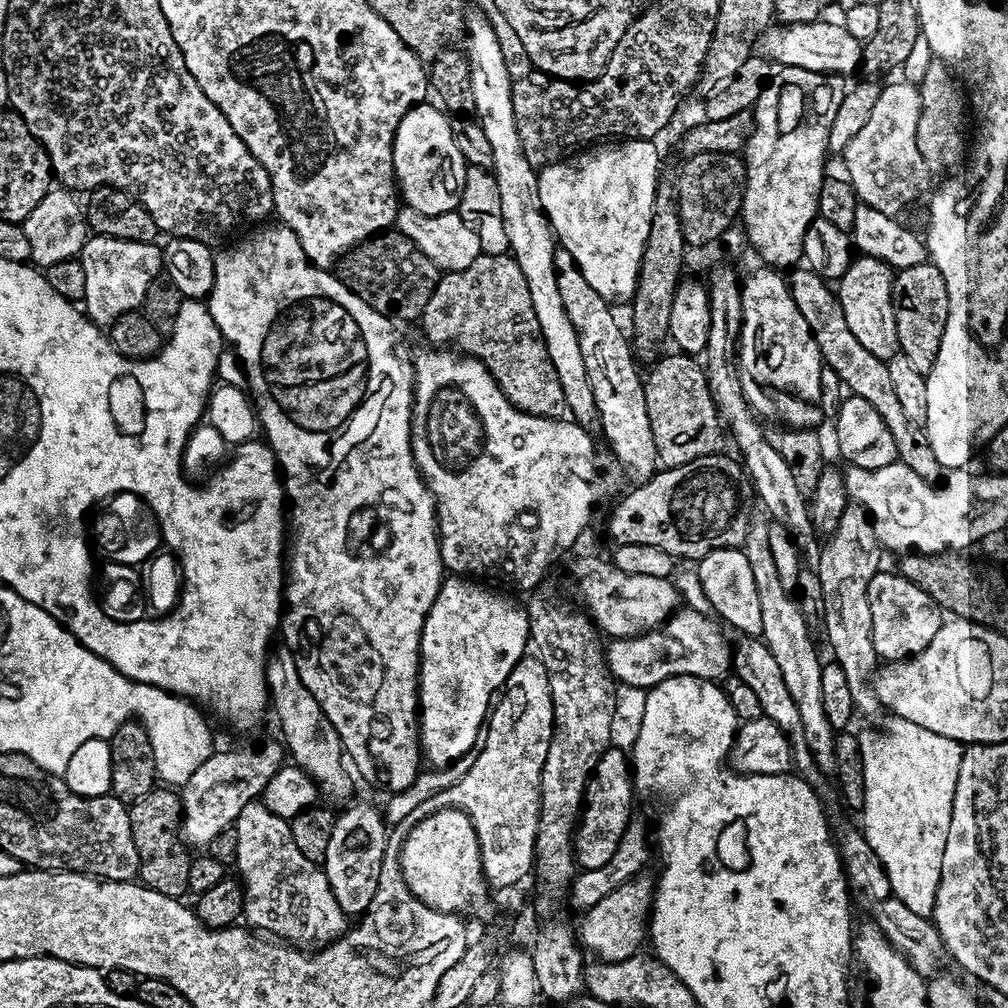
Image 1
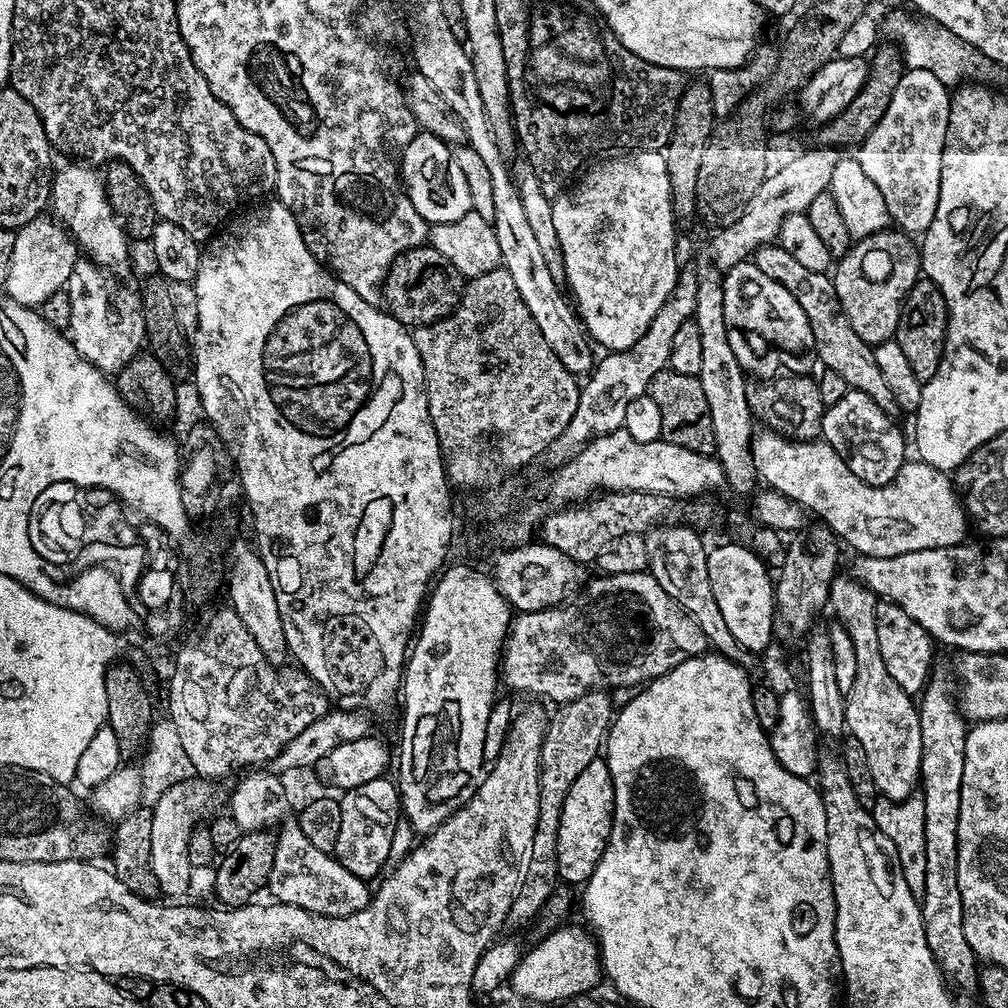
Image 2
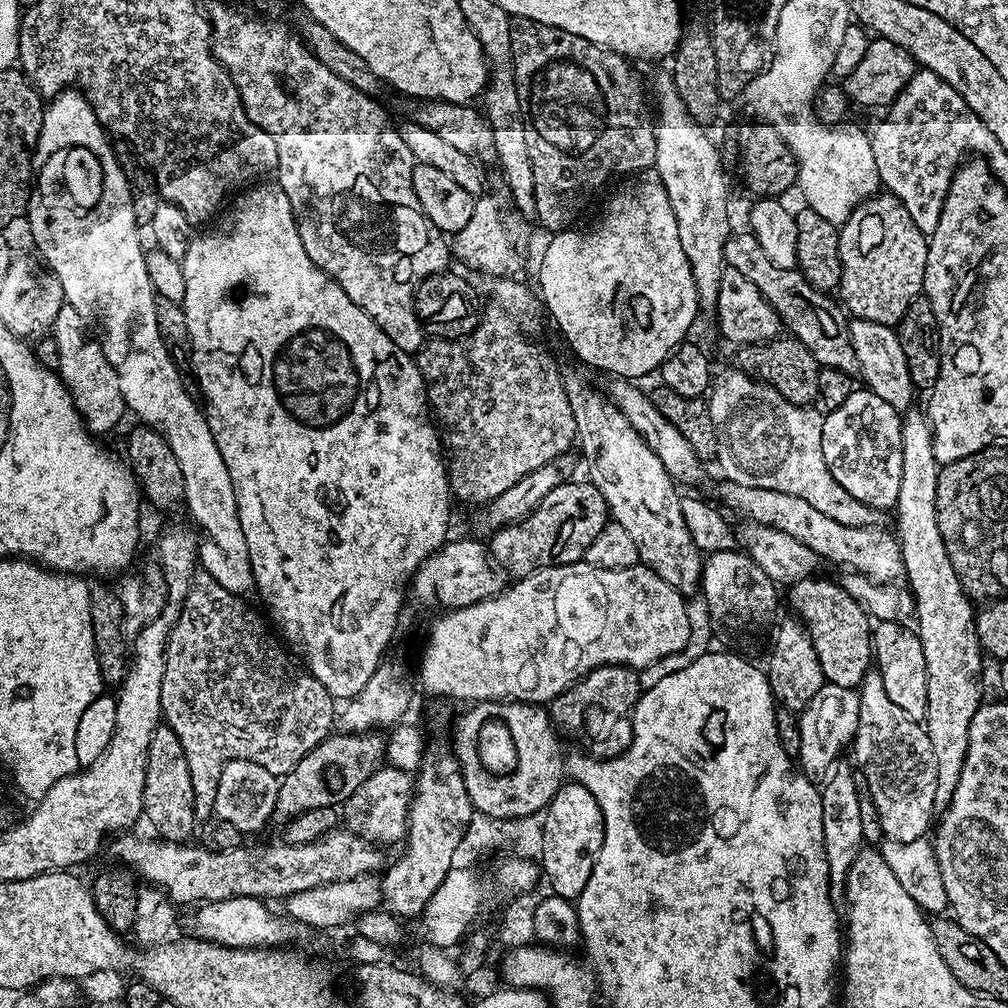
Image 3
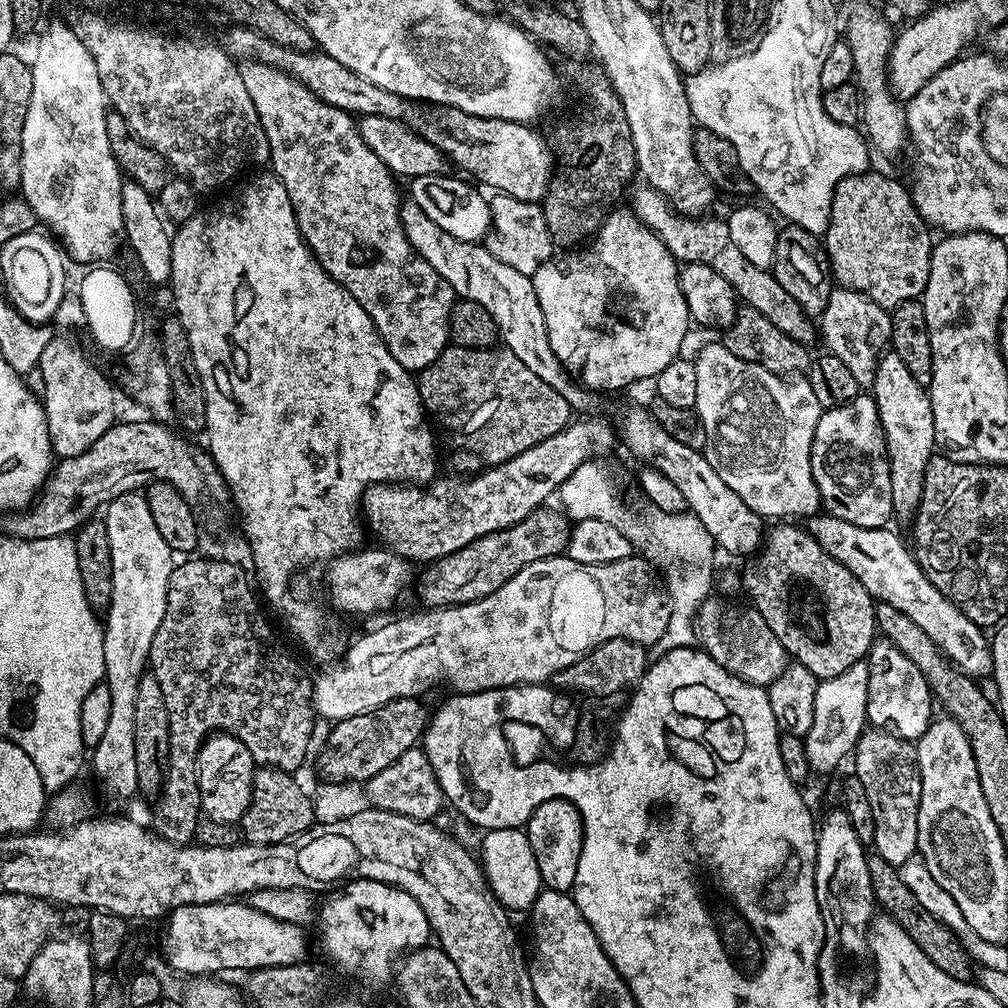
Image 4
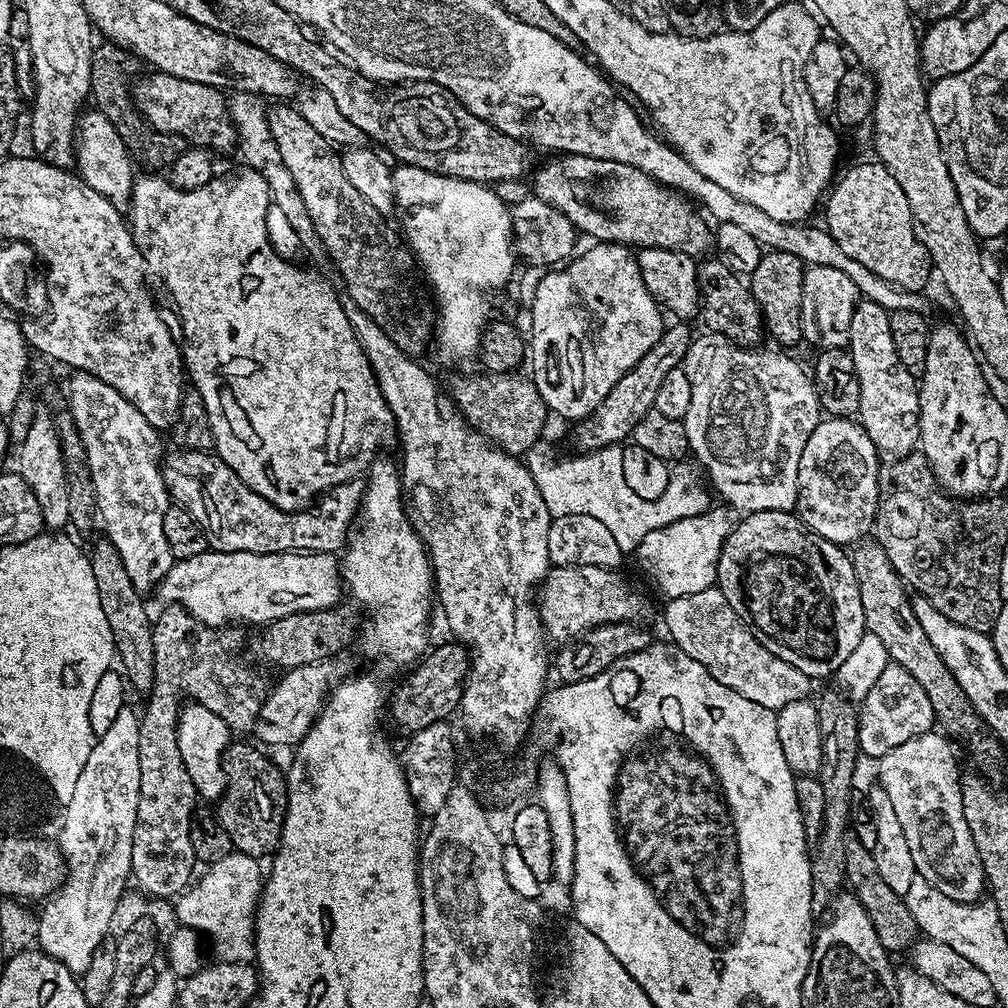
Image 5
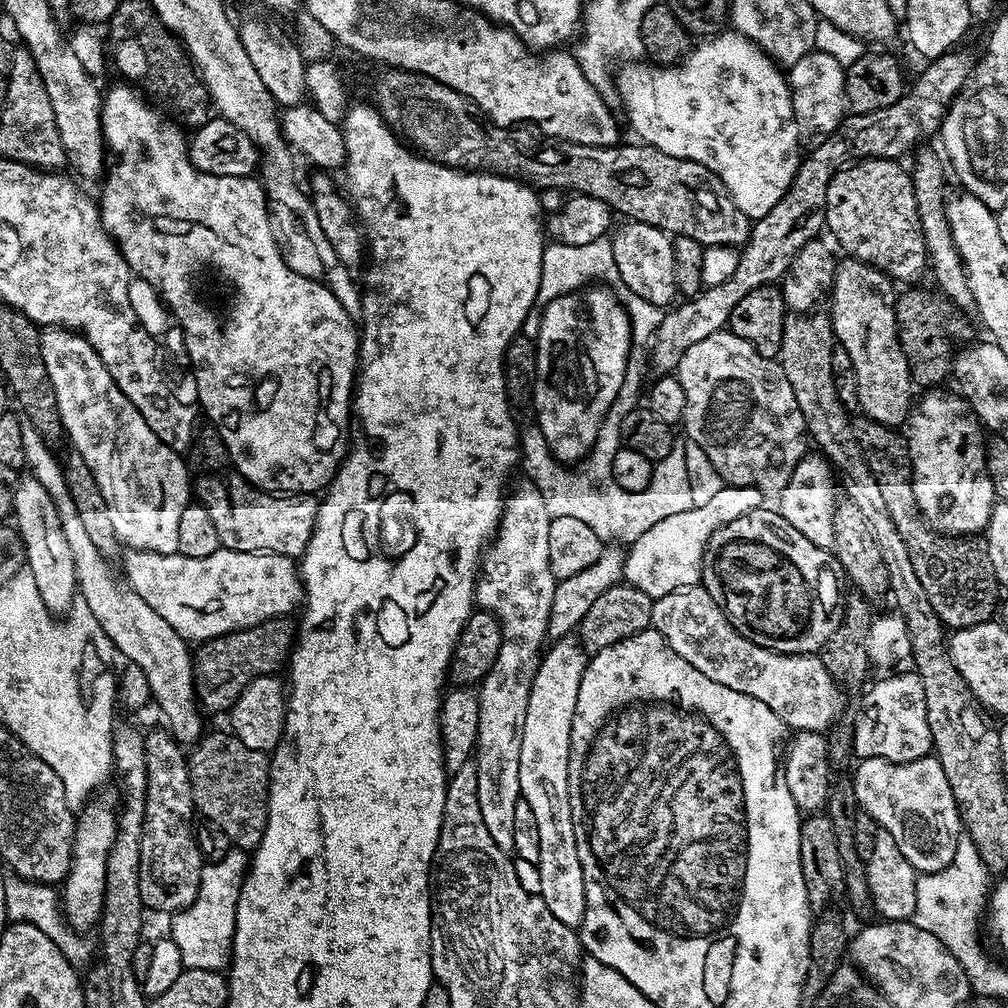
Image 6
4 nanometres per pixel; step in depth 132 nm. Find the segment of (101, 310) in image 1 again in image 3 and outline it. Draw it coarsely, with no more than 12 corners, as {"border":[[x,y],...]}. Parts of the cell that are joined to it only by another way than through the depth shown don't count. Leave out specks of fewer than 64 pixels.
{"border":[[66,302],[52,327],[58,375],[85,427],[116,427],[127,408],[96,341],[72,342],[80,317]]}

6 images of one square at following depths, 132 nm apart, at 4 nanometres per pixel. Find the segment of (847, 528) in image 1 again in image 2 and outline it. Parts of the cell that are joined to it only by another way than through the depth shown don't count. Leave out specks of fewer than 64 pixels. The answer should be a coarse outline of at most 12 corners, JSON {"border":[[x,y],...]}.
{"border":[[851,575],[830,608],[850,634],[846,728],[877,793],[921,783],[920,713],[878,650],[878,597]]}

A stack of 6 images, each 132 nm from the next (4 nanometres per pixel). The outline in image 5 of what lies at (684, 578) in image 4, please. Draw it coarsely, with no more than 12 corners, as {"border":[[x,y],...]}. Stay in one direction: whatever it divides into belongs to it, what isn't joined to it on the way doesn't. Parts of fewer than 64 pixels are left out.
{"border":[[613,445],[524,463],[553,519],[587,514],[635,553],[649,532],[711,507],[694,464],[660,498],[626,484]]}

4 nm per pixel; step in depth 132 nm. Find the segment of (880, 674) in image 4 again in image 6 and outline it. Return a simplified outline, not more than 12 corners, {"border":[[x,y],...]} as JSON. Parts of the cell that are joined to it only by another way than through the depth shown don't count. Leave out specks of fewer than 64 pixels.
{"border":[[915,671],[864,696],[860,760],[914,762],[933,751]]}

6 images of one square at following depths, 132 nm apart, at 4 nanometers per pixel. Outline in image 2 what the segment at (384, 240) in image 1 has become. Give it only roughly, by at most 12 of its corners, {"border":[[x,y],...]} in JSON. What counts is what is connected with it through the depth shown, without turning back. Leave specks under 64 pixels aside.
{"border":[[412,248],[384,277],[387,311],[413,330],[452,314],[466,277]]}

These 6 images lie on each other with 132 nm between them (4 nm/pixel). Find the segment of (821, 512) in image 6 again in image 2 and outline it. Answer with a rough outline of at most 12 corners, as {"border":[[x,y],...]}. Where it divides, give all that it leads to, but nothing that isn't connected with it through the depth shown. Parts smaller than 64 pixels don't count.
{"border":[[874,398],[825,407],[823,443],[872,488],[906,463],[904,436]]}

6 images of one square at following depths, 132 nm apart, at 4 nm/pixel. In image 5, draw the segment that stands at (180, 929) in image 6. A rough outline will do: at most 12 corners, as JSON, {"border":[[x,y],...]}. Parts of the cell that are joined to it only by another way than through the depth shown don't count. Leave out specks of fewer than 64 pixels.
{"border":[[233,851],[176,901],[221,961],[253,963],[264,869]]}

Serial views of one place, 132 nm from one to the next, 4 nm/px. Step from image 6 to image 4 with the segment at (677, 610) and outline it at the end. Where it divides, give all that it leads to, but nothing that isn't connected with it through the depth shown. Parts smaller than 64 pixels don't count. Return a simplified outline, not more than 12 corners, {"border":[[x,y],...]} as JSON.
{"border":[[701,602],[695,643],[747,684],[767,686],[788,651],[751,606]]}

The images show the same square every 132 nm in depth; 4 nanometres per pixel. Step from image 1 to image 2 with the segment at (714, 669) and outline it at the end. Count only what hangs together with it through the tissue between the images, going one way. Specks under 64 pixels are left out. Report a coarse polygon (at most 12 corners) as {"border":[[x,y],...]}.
{"border":[[652,573],[592,580],[592,604],[521,612],[516,692],[568,704],[706,652]]}

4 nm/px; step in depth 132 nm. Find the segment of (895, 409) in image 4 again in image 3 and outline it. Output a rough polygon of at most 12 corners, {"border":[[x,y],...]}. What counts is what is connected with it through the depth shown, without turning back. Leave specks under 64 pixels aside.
{"border":[[903,413],[894,515],[926,654],[936,808],[980,709],[974,604],[938,530],[932,423]]}

